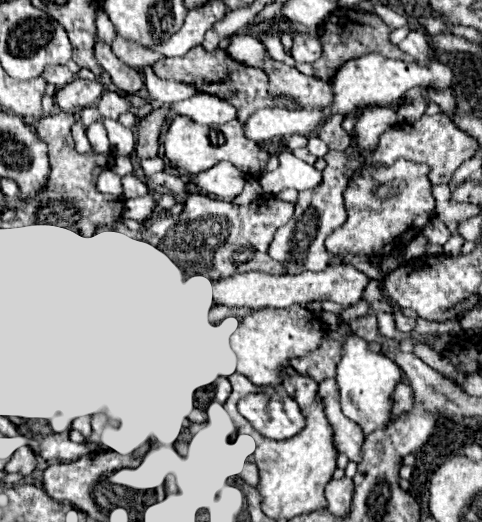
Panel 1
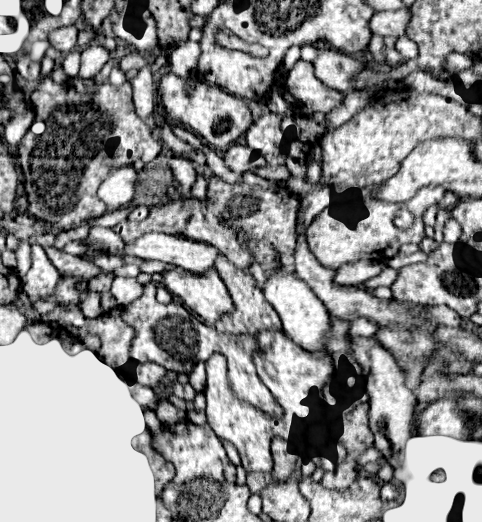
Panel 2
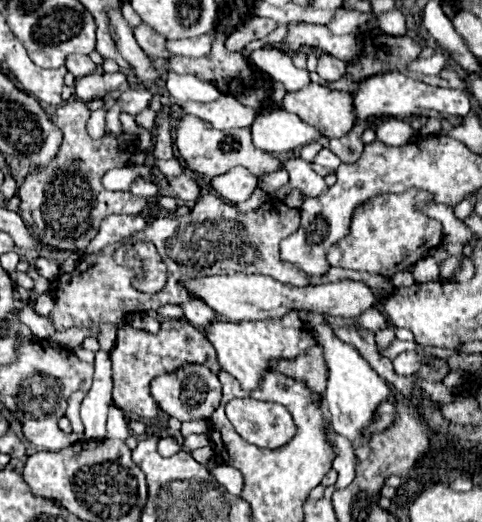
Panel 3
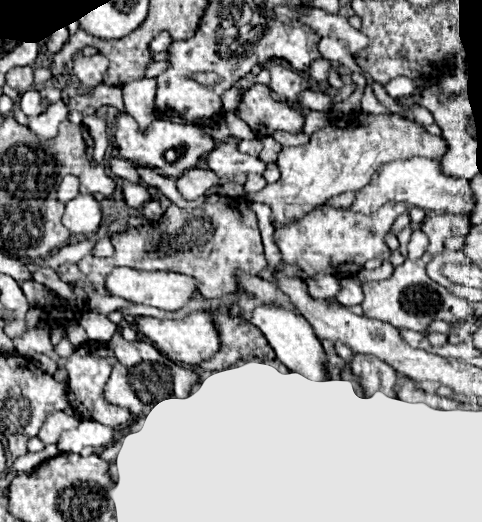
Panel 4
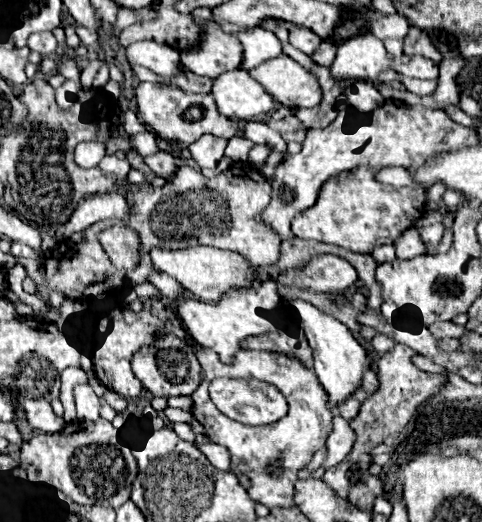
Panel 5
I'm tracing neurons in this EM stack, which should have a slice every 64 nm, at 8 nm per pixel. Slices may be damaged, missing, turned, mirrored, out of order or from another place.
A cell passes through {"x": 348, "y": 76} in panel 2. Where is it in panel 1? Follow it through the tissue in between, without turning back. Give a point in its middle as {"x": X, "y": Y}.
{"x": 306, "y": 48}

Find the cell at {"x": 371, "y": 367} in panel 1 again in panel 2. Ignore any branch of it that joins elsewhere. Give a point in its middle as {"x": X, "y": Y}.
{"x": 304, "y": 322}

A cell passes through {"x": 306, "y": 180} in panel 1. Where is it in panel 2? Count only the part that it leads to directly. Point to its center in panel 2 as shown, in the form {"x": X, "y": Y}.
{"x": 267, "y": 137}

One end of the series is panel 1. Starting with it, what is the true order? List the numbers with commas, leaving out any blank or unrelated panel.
1, 3, 5, 4, 2

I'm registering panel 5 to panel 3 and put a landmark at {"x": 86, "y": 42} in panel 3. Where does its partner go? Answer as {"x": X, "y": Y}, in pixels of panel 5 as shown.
{"x": 47, "y": 18}

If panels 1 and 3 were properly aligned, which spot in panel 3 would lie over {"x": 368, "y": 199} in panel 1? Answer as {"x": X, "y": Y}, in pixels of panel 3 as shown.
{"x": 376, "y": 217}

